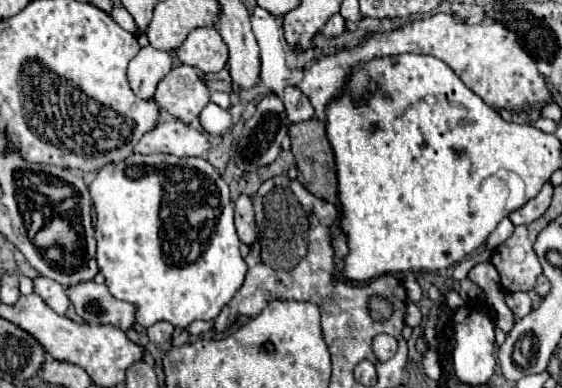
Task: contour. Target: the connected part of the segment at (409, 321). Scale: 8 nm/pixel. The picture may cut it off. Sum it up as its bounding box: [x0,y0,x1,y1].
[405,302,421,328]

